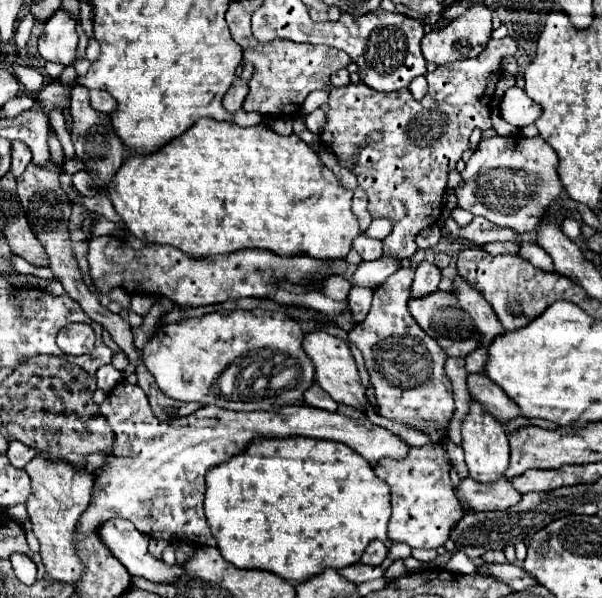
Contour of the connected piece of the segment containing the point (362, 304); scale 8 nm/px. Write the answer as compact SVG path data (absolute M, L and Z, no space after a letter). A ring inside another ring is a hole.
M353 287L349 293L349 307L353 313L353 321L359 325L367 313L369 313L369 305L371 305L371 297L373 291L369 287Z

